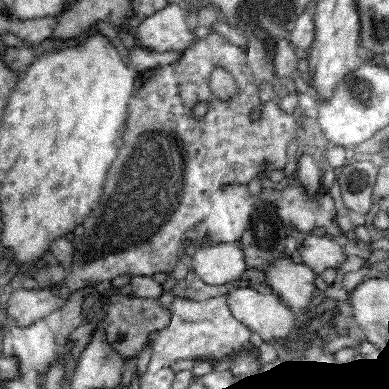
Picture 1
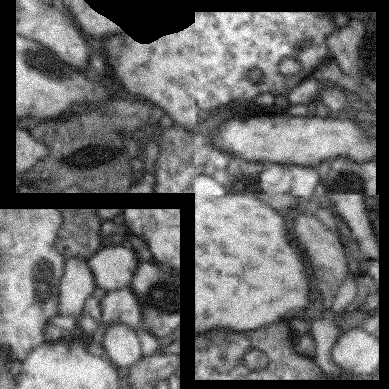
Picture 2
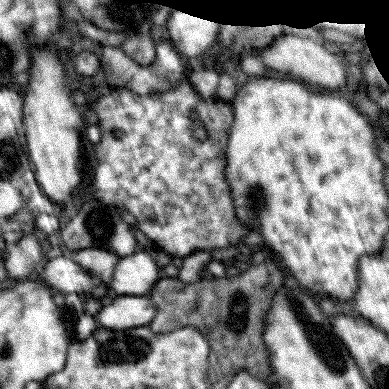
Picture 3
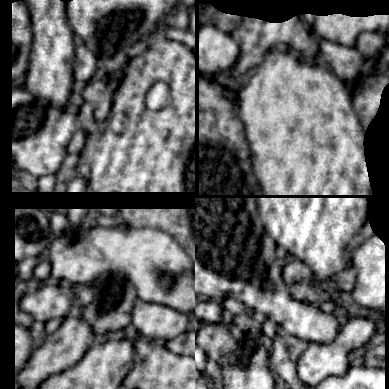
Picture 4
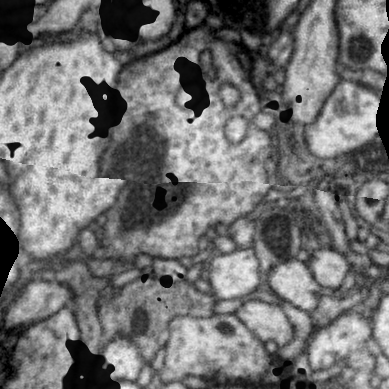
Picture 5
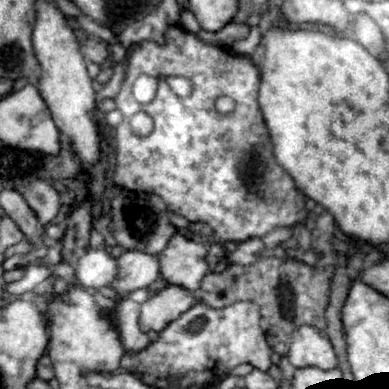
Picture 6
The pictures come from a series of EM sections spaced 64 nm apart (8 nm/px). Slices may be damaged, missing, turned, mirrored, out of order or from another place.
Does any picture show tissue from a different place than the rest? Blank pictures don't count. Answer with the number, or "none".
none

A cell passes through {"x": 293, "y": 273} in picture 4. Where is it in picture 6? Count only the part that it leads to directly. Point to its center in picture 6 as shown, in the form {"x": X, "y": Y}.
{"x": 289, "y": 294}

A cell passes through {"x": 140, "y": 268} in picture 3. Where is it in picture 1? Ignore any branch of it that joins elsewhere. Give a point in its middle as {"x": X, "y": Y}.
{"x": 217, "y": 264}

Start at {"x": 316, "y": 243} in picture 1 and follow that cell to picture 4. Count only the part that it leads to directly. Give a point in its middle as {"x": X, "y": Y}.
{"x": 49, "y": 302}

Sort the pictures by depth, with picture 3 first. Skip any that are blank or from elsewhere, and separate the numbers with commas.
3, 2, 6, 5, 1, 4

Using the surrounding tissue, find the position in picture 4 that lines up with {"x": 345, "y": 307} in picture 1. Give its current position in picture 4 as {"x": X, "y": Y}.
{"x": 29, "y": 354}

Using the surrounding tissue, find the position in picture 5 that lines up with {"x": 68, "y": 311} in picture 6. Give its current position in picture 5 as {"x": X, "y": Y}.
{"x": 356, "y": 310}

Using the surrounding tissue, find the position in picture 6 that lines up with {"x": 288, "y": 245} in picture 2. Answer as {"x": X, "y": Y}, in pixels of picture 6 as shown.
{"x": 329, "y": 49}

